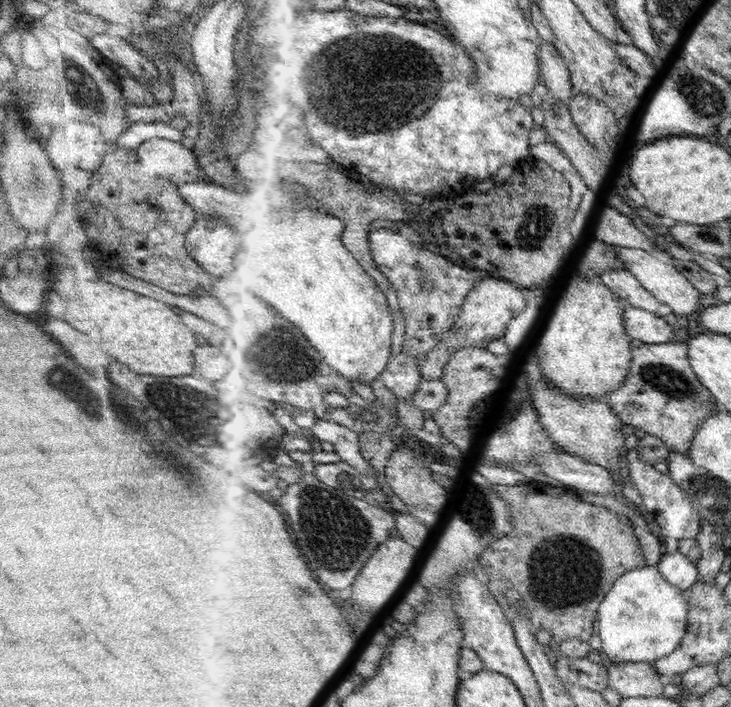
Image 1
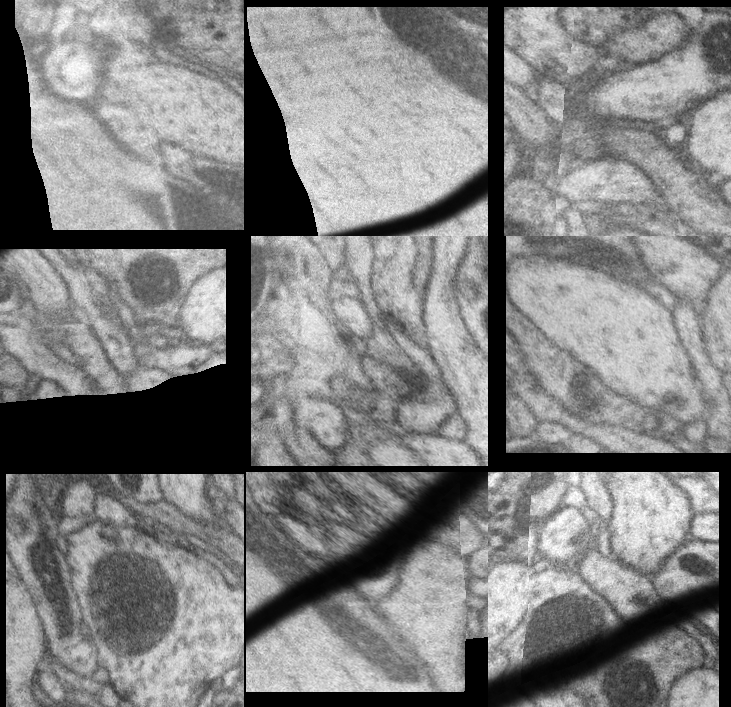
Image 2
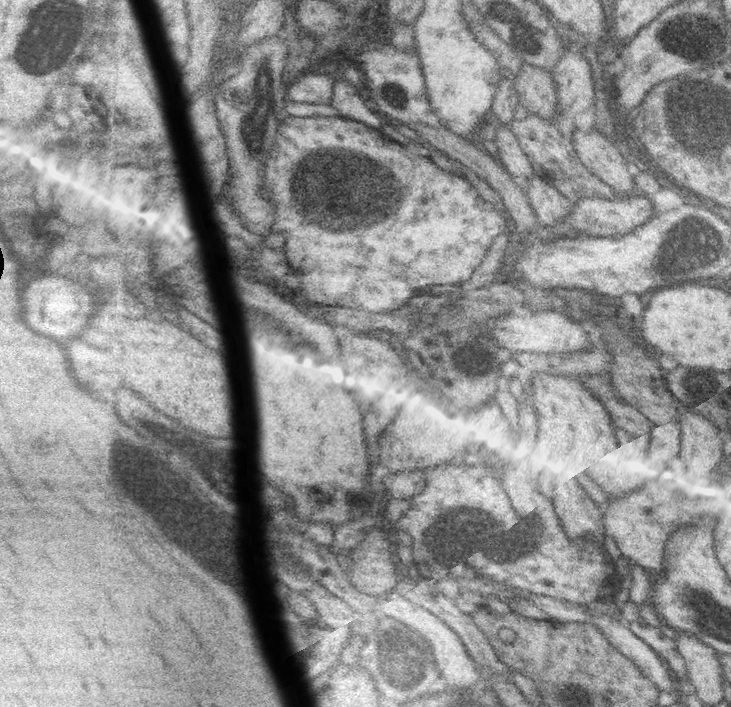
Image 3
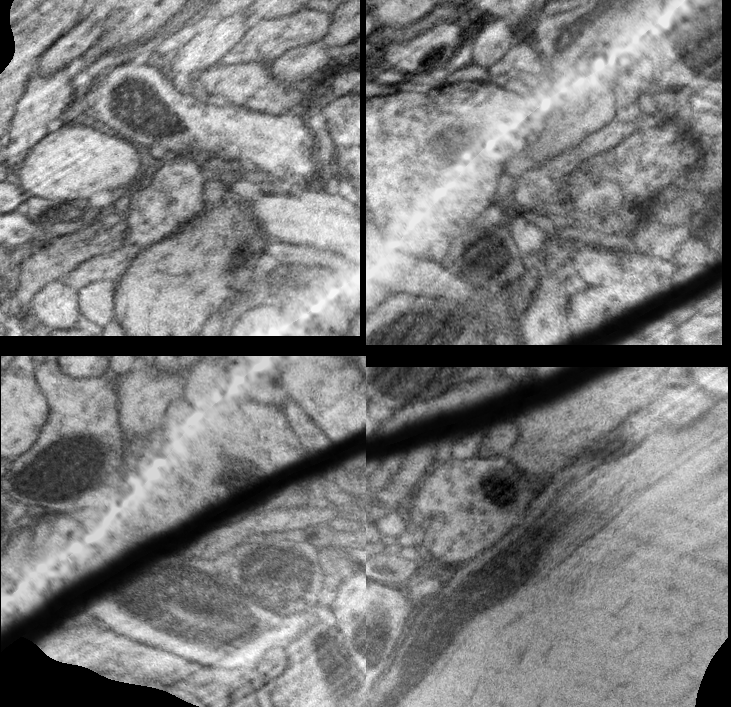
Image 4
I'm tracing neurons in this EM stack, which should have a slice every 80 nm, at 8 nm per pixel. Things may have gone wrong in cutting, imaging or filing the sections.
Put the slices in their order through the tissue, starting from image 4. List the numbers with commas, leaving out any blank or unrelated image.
4, 3, 2, 1

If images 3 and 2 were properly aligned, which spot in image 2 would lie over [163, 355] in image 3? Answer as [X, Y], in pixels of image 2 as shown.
[186, 100]

